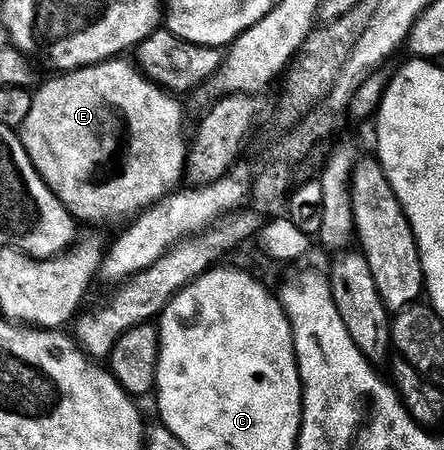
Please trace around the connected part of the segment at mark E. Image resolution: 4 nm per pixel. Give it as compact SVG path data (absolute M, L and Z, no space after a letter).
M116 57L104 59L102 63L95 63L92 67L81 67L78 71L56 74L56 79L49 80L39 92L36 90L31 100L31 112L26 121L26 131L28 131L27 135L25 131L25 142L31 152L33 165L39 171L39 176L55 190L56 197L66 205L67 210L76 220L82 222L83 219L87 223L103 219L126 220L121 209L131 209L133 217L138 216L139 212L135 207L138 207L141 213L147 211L160 199L166 199L184 182L189 139L188 136L183 136L183 107L175 100L178 98L172 92L161 87L154 79L147 78L132 60L131 63L127 57Z

